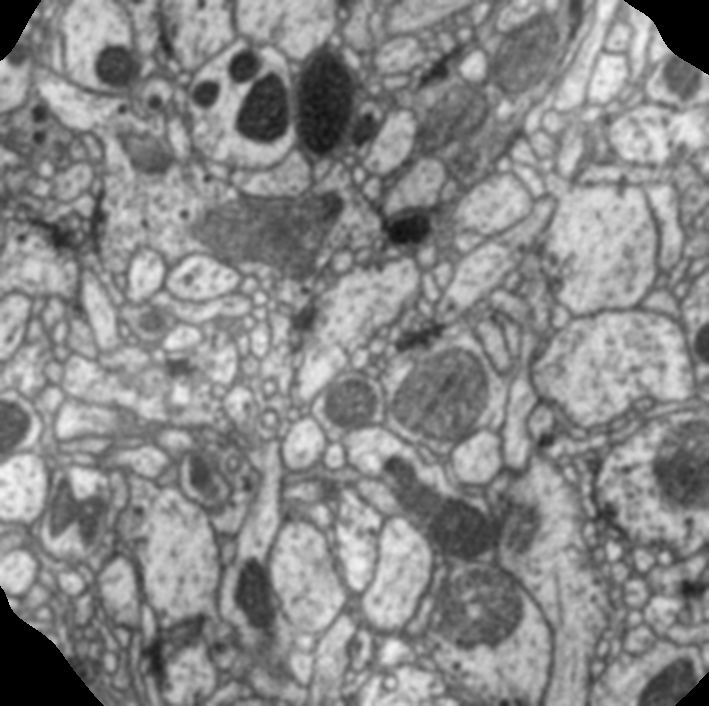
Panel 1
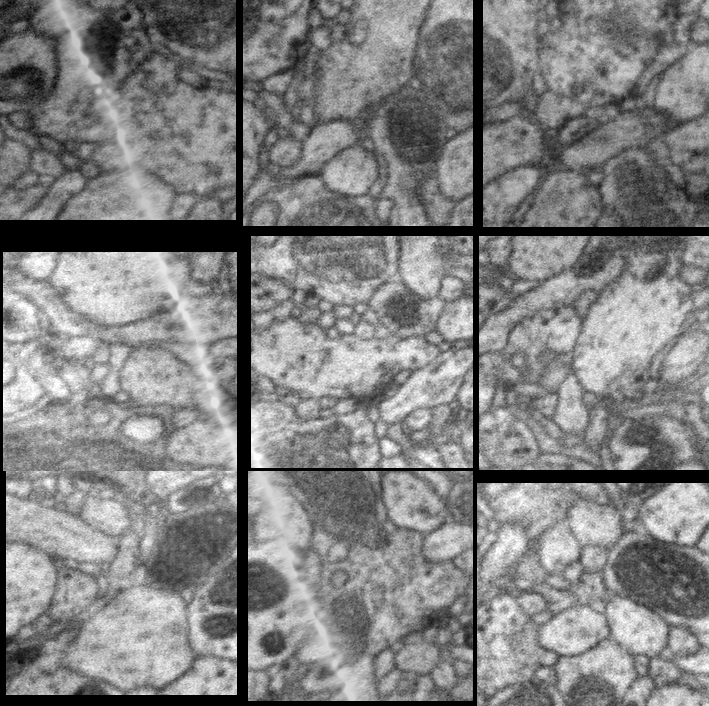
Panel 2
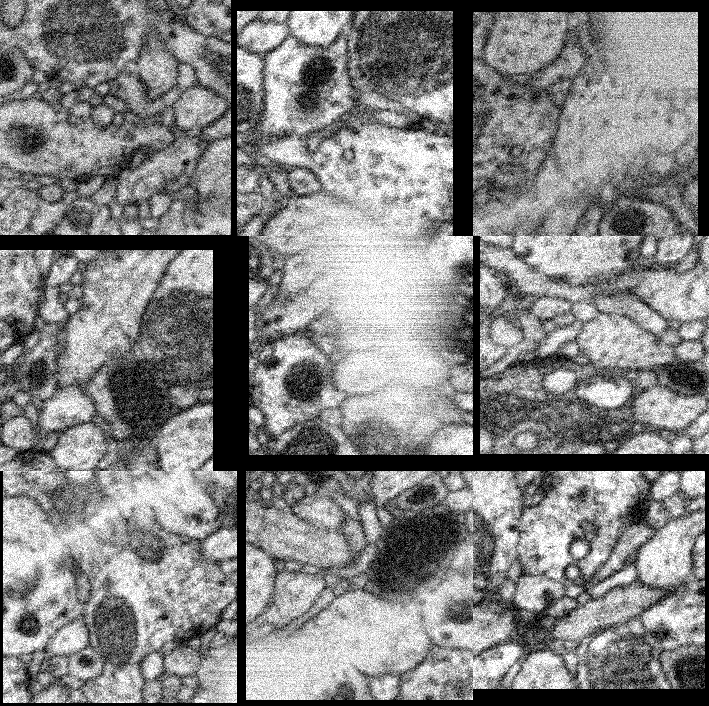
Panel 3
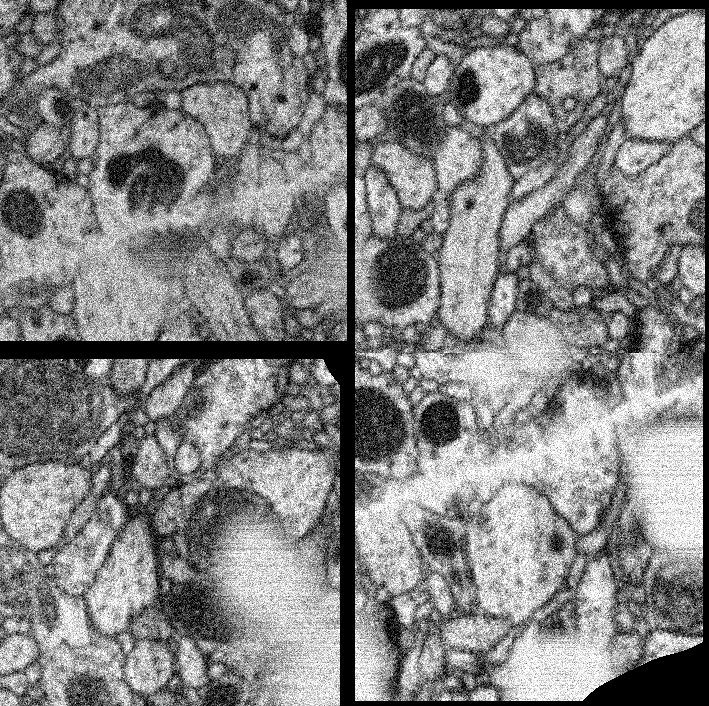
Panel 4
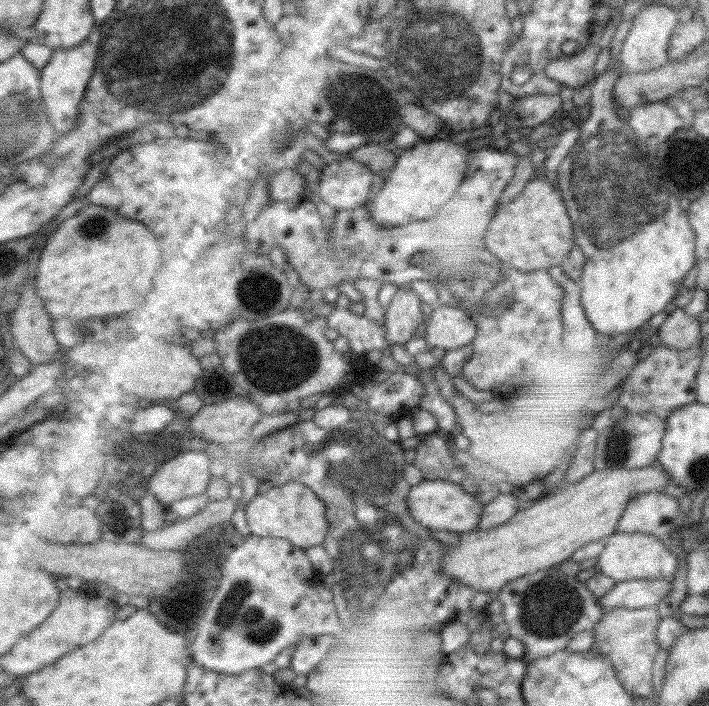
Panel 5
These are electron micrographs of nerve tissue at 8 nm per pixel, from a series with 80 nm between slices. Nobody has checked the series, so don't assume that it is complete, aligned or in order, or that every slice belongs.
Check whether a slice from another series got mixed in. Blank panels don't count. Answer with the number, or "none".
none

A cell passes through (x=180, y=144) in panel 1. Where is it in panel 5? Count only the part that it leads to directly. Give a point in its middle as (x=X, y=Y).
(x=310, y=655)

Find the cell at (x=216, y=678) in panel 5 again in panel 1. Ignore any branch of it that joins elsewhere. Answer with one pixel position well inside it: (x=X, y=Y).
(x=195, y=5)

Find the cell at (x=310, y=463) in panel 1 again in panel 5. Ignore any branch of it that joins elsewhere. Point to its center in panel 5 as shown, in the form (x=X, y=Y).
(x=449, y=328)

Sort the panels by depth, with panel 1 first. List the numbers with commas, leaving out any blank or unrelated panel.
1, 2, 3, 4, 5

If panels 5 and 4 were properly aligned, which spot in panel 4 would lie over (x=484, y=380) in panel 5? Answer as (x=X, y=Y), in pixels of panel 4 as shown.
(x=635, y=256)

